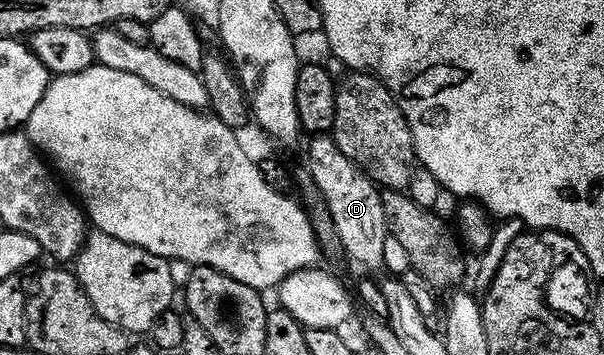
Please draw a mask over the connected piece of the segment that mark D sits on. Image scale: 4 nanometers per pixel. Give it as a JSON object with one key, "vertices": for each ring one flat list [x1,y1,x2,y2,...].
{"vertices":[[313,135,309,140,309,178,313,181,314,190,325,203,325,210,335,223,344,256,353,261,362,261,369,269,382,268,383,241,387,234,381,189,374,185,372,179,360,169,339,147,331,135]]}

